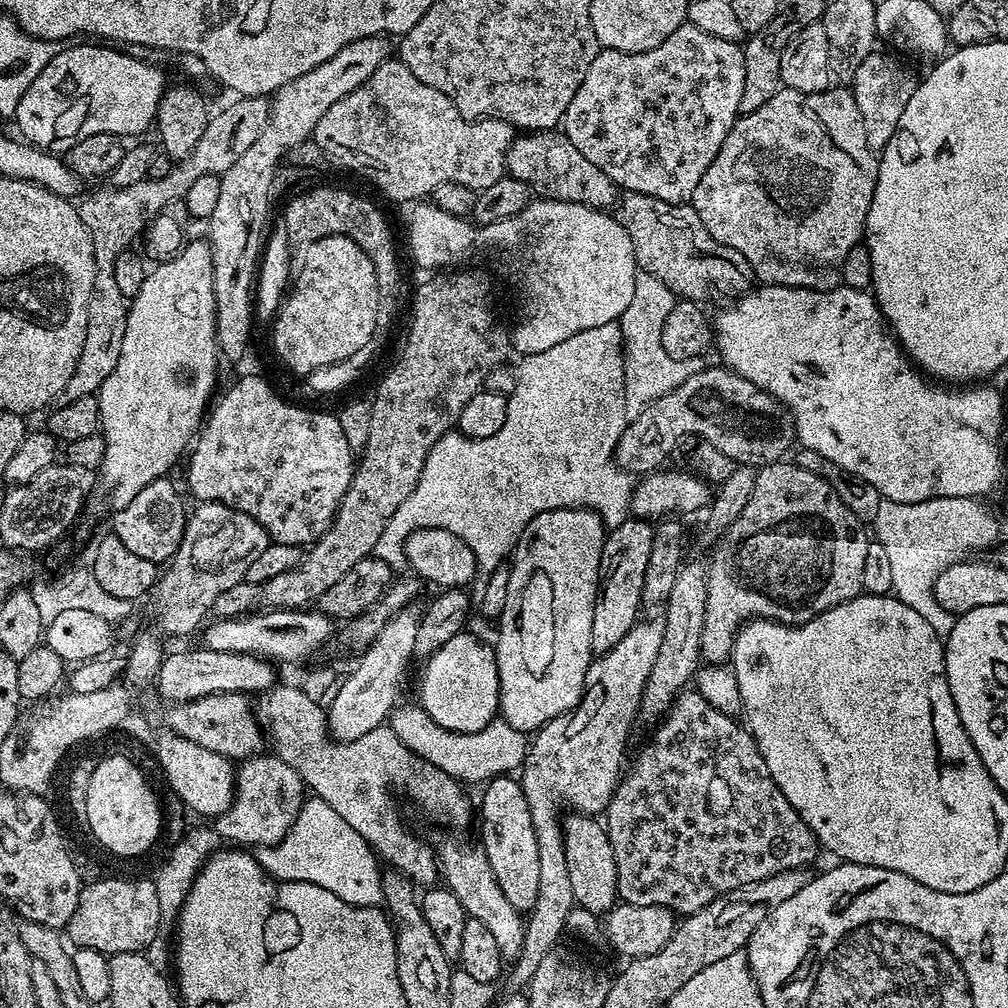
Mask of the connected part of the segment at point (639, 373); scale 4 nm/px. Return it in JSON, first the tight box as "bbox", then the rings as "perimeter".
{"bbox":[619,271,706,420],"perimeter":[[[637,271],[634,282],[634,298],[630,298],[630,306],[620,315],[619,326],[624,335],[624,385],[626,386],[626,414],[629,420],[638,418],[650,402],[662,398],[662,394],[670,394],[686,378],[706,367],[703,359],[679,360],[670,358],[662,347],[662,322],[666,322],[666,314],[670,314],[678,297],[664,285],[654,274]]]}

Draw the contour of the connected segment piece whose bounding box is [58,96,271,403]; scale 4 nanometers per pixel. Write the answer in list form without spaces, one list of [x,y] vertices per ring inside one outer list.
[[[248,96],[233,100],[236,101],[218,114],[213,113],[209,117],[194,150],[186,158],[173,163],[166,178],[157,180],[146,178],[142,182],[134,182],[132,186],[121,188],[105,186],[88,196],[86,194],[79,201],[79,217],[90,234],[94,251],[95,274],[90,301],[87,302],[85,341],[78,356],[75,372],[59,394],[61,403],[95,395],[102,382],[113,373],[114,366],[118,366],[118,358],[122,355],[122,338],[126,338],[129,305],[129,301],[118,290],[117,280],[114,279],[114,264],[118,256],[123,251],[131,249],[141,239],[145,227],[151,224],[162,209],[176,200],[183,200],[186,190],[190,190],[190,185],[196,179],[221,176],[226,170],[230,170],[262,132],[271,108],[269,99],[263,96]]]

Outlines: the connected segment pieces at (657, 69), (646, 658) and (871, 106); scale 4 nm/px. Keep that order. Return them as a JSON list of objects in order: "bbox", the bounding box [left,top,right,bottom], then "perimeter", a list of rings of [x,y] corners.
[{"bbox":[562,22,745,204],"perimeter":[[[686,22],[666,42],[658,42],[654,50],[623,52],[601,48],[594,62],[590,62],[582,86],[570,98],[570,106],[566,106],[562,131],[589,162],[613,180],[617,189],[682,204],[691,201],[702,174],[706,174],[706,166],[714,162],[722,142],[726,142],[726,134],[736,125],[745,83],[743,47],[735,40],[706,34],[706,30]]]},{"bbox":[506,615,664,986],"perimeter":[[[663,615],[644,619],[637,619],[614,650],[601,652],[593,659],[586,674],[584,697],[578,706],[543,724],[523,753],[518,779],[526,794],[526,806],[530,806],[534,838],[538,838],[538,898],[534,898],[532,911],[526,916],[520,957],[511,961],[506,976],[506,980],[516,984],[512,986],[527,986],[532,981],[534,970],[538,970],[542,958],[561,943],[560,935],[565,935],[568,927],[576,899],[574,890],[570,890],[560,808],[568,808],[564,810],[576,814],[603,813],[620,782],[626,764],[624,751],[628,748],[628,735],[632,732],[632,723],[637,723],[642,690],[646,678],[650,678],[650,670],[654,670],[664,633]]]},{"bbox":[850,50,918,150],"perimeter":[[[880,50],[873,51],[872,55],[858,66],[858,70],[852,75],[850,91],[858,102],[858,110],[862,110],[862,122],[866,122],[866,142],[873,150],[883,150],[894,138],[894,130],[898,130],[898,118],[902,118],[902,110],[906,110],[906,102],[910,102],[910,94],[914,94],[918,80],[912,77],[912,72],[895,55],[883,56]]]}]

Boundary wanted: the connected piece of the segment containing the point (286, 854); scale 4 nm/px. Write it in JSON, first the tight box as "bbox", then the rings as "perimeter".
{"bbox":[255,795,383,908],"perimeter":[[[309,795],[305,799],[286,838],[261,847],[255,857],[275,881],[310,882],[314,886],[322,886],[322,890],[330,890],[330,894],[338,894],[342,902],[354,906],[374,908],[383,905],[382,868],[376,854],[354,826],[347,824],[317,796]]]}

